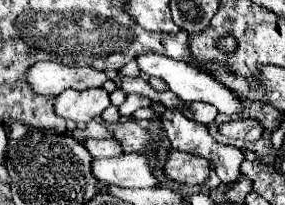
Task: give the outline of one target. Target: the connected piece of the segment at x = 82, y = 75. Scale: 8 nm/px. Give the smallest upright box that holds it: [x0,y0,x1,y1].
[26,62,106,96]

